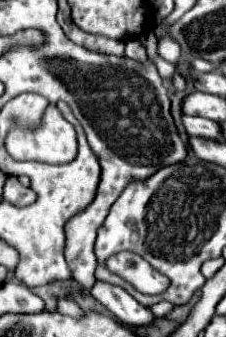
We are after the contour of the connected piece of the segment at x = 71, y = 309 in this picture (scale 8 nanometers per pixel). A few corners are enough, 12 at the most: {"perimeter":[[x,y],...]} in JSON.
{"perimeter":[[60,297],[58,313],[80,317],[80,309],[72,299]]}

